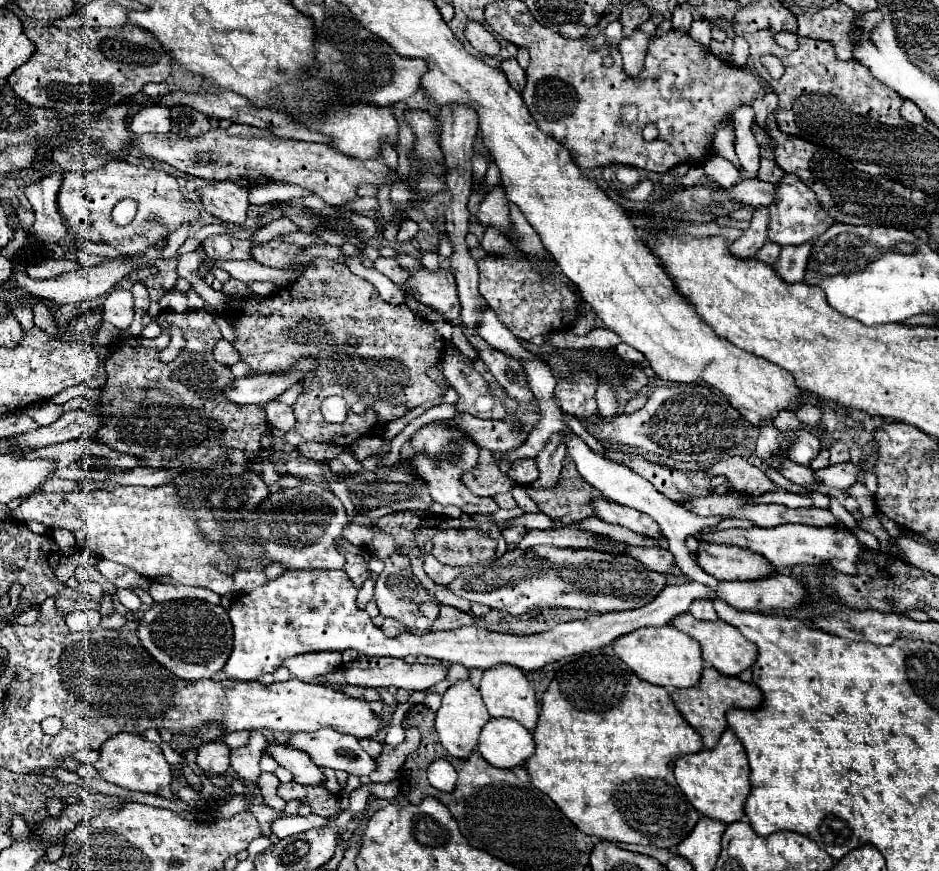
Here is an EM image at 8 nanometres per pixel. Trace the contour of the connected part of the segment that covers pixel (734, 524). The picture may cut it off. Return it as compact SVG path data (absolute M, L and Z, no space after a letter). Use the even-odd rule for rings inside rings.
M726 518L724 522L720 522L720 526L718 528L706 528L704 532L710 532L710 530L724 530L724 528L750 528L752 526L752 522L748 522L748 520L742 520L742 518Z

